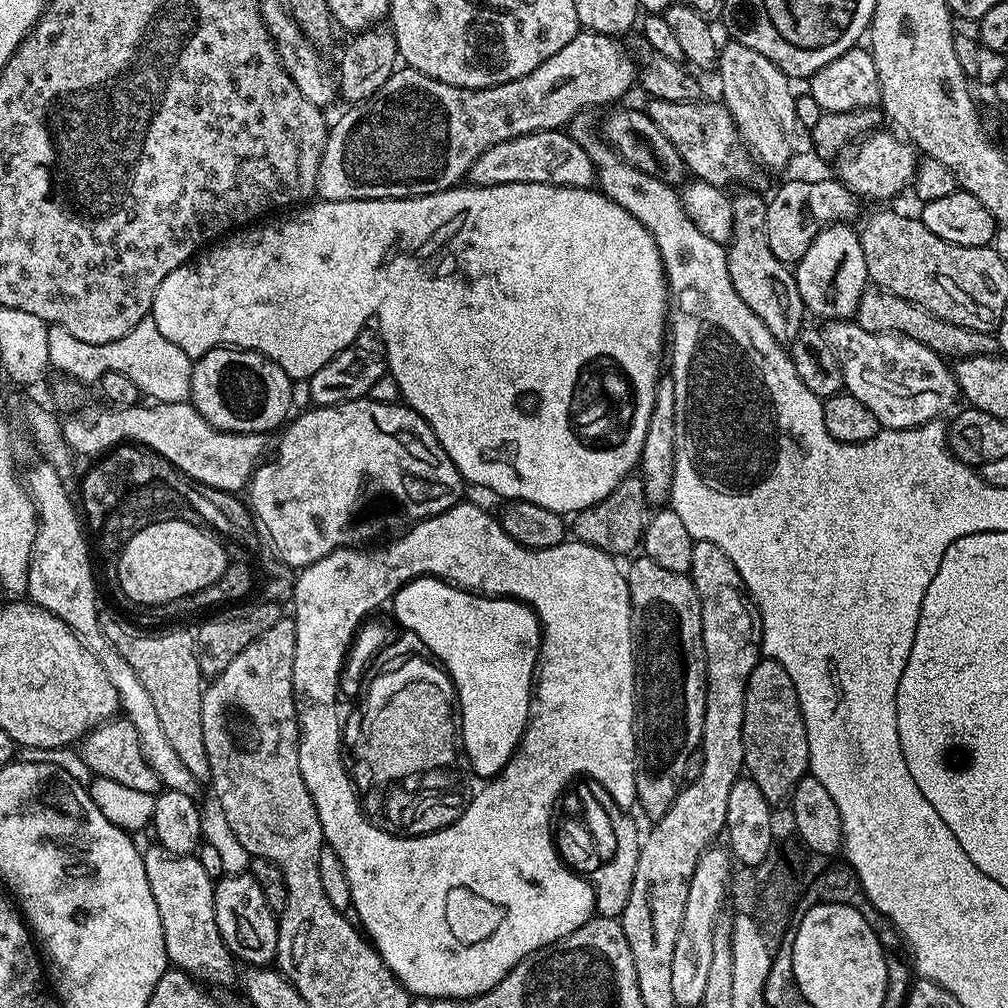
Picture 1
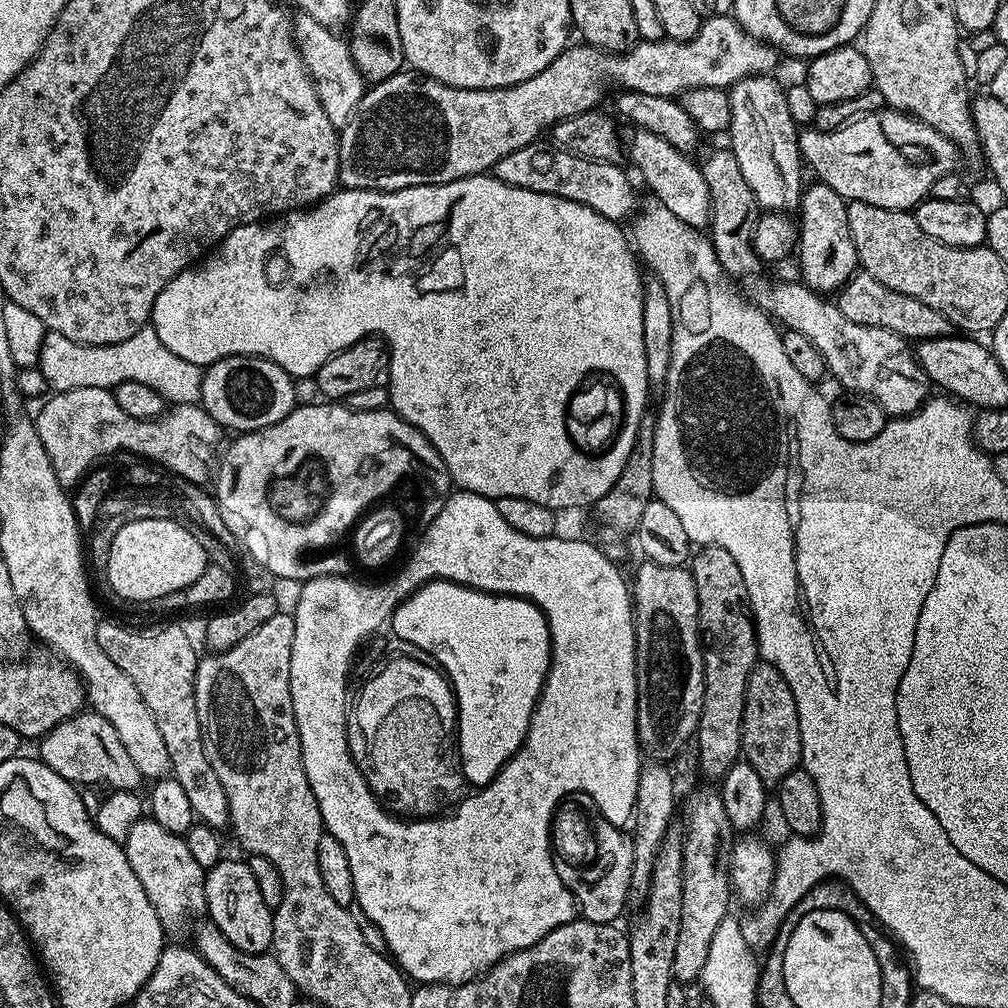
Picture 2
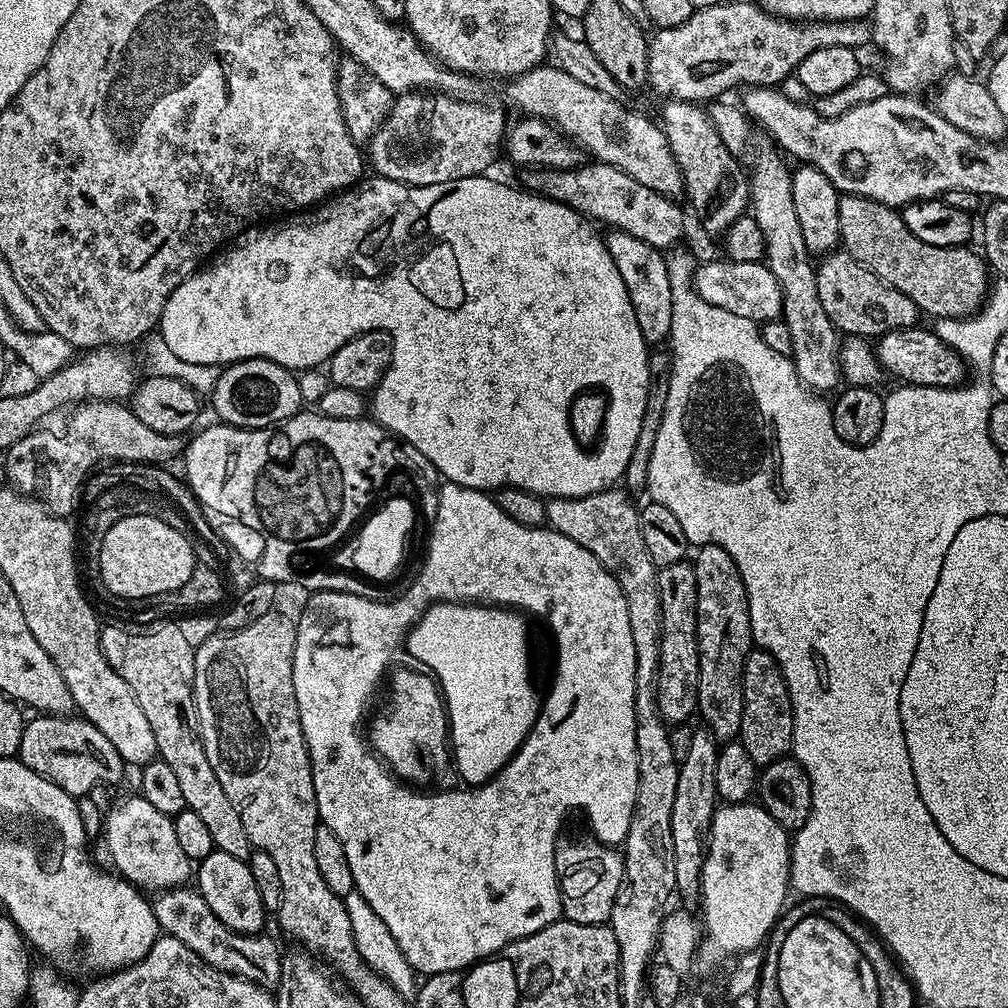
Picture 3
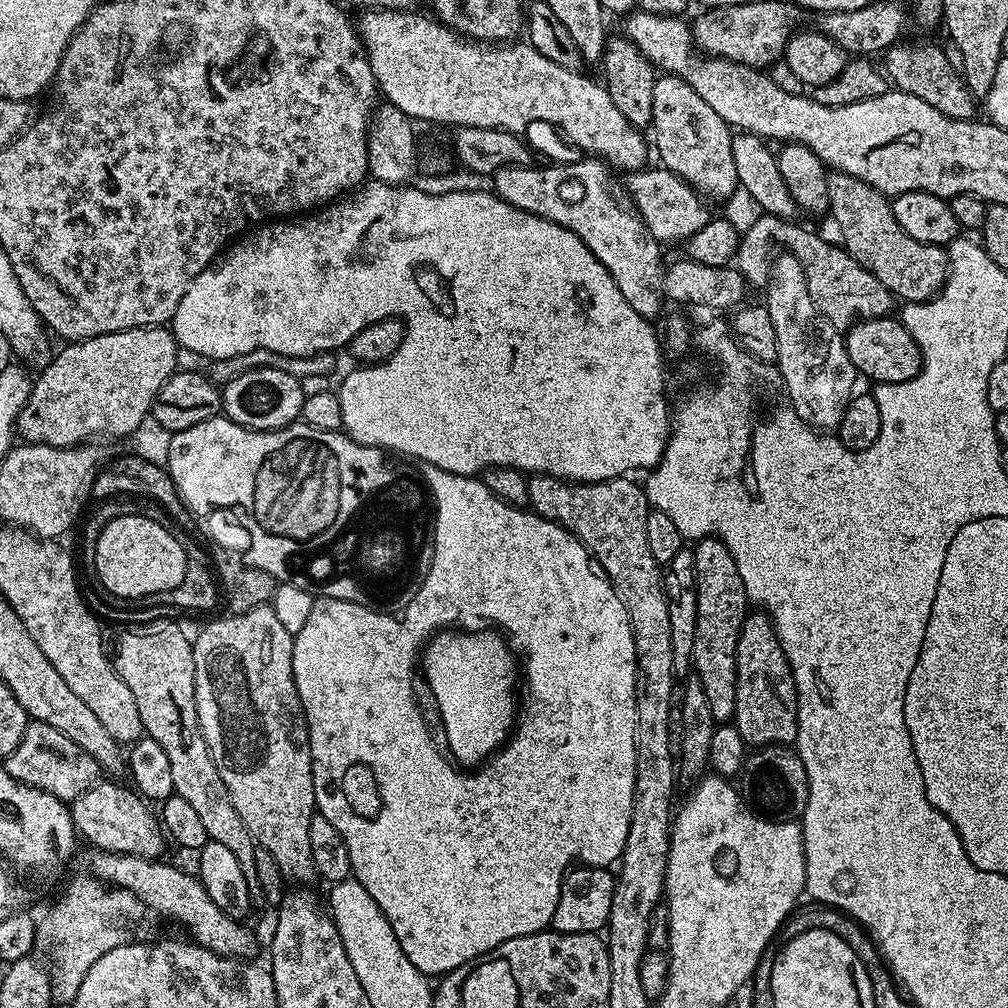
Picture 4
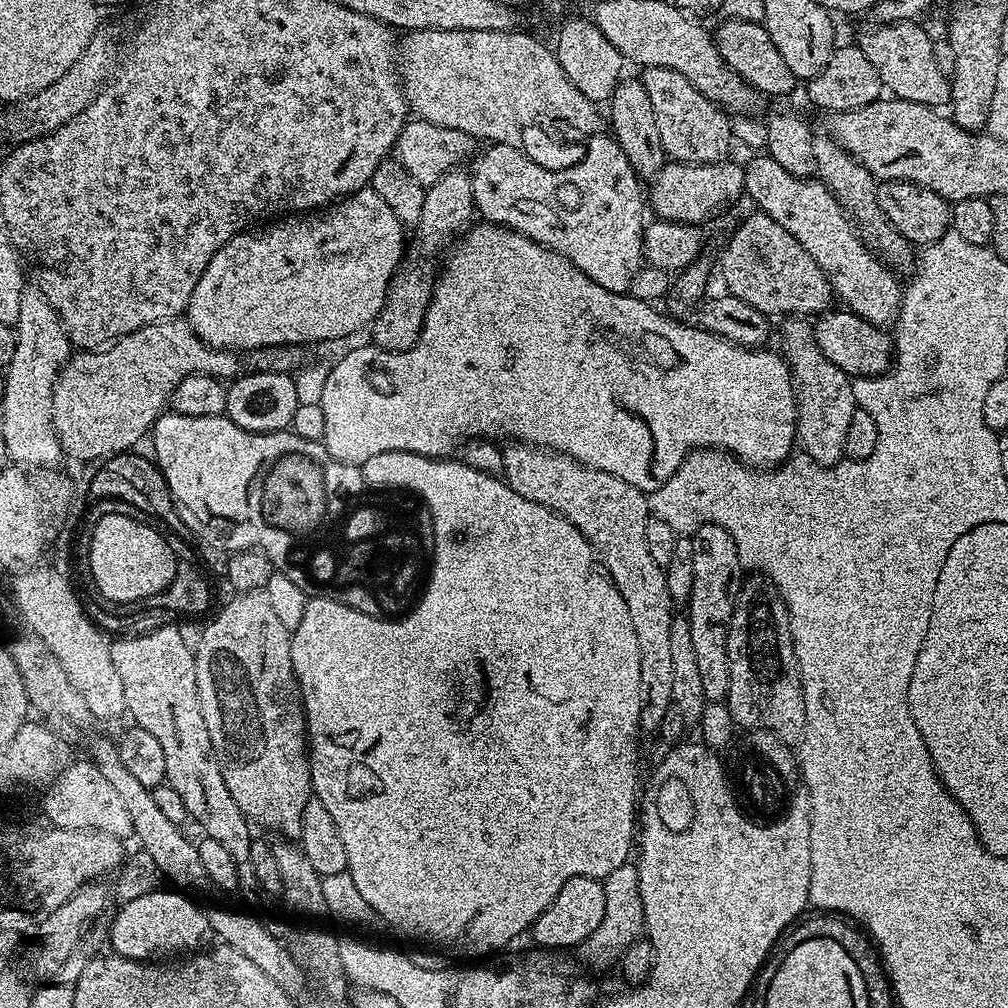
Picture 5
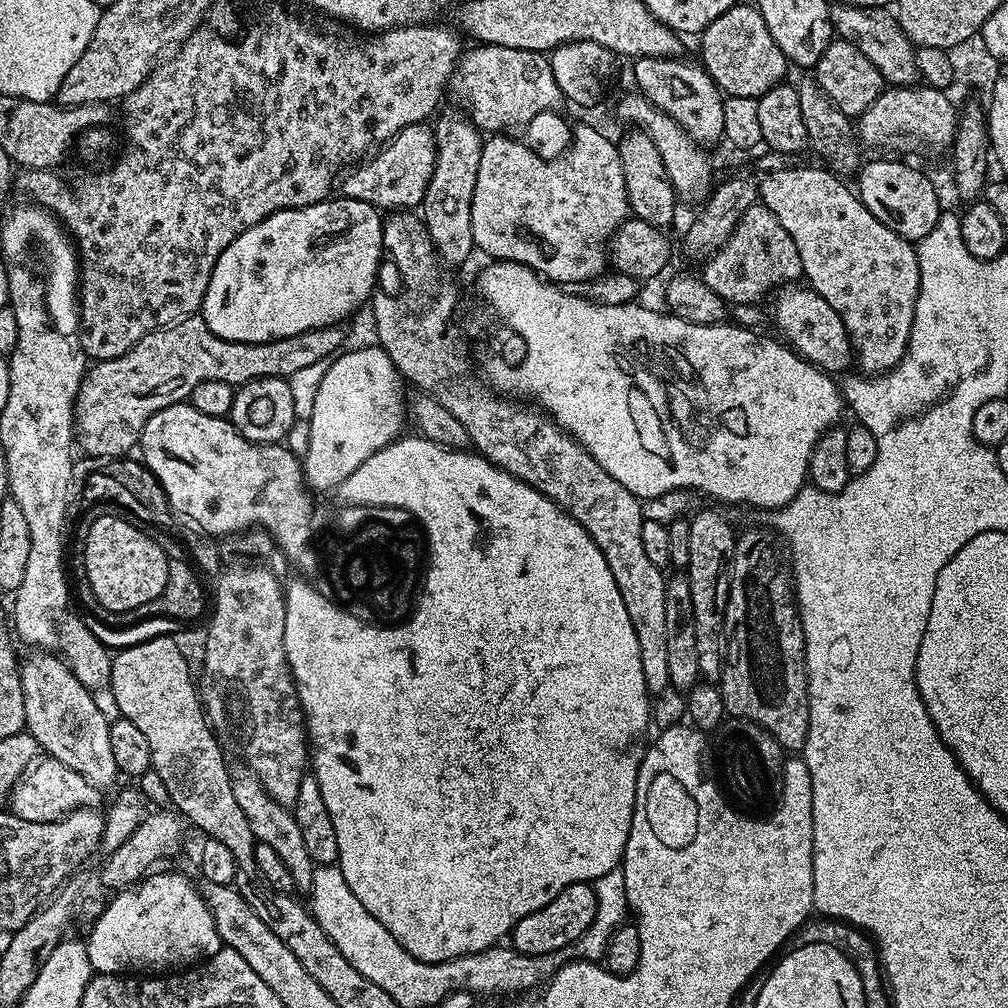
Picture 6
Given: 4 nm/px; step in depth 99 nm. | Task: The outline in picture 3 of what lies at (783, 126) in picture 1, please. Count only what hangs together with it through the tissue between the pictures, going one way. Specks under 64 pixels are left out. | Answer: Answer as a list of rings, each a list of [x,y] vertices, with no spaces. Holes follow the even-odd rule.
[[[779,151],[776,152],[762,153],[757,158],[756,165],[750,168],[750,212],[764,235],[764,255],[768,269],[774,274],[774,278],[778,278],[778,286],[782,290],[782,319],[790,330],[792,365],[796,368],[798,378],[808,389],[816,394],[828,394],[824,392],[831,388],[839,389],[842,384],[842,336],[836,331],[830,318],[826,318],[826,310],[822,310],[816,281],[817,265],[814,263],[813,253],[806,246],[806,238],[802,238],[802,226],[798,226],[798,210],[794,210],[792,172],[784,165],[785,157]]]

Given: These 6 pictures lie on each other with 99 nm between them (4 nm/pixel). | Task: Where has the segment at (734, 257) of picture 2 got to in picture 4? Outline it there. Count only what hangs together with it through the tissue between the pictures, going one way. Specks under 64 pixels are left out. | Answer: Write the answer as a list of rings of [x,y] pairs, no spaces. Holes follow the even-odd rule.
[[[657,75],[654,82],[654,114],[650,132],[656,135],[654,152],[655,155],[656,152],[660,155],[661,162],[659,163],[684,180],[705,201],[728,200],[735,192],[738,192],[740,183],[738,182],[738,170],[734,167],[733,129],[729,128],[727,122],[722,118],[718,118],[718,114],[708,103],[702,102],[698,90],[694,90],[690,82],[686,82],[680,76]]]

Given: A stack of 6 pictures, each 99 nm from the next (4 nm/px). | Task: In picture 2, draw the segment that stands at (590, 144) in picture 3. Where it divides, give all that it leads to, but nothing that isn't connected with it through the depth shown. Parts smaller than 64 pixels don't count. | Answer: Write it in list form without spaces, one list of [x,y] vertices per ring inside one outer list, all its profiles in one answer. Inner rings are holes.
[[[633,131],[632,141],[627,141],[626,156],[629,161],[636,163],[642,179],[648,183],[651,195],[659,200],[670,214],[682,218],[686,226],[707,229],[712,222],[712,199],[706,186],[706,178],[700,172],[700,164],[692,161],[685,153],[680,152],[666,138],[658,138],[658,134]]]

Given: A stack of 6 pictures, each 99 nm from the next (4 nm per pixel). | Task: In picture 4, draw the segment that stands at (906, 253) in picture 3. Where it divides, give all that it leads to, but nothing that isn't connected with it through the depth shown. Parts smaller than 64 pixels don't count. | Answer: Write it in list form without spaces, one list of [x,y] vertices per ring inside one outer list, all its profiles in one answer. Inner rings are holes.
[[[832,170],[828,174],[828,206],[830,216],[836,219],[836,224],[840,227],[841,238],[839,237],[839,239],[842,241],[842,247],[865,270],[874,274],[874,278],[878,278],[878,282],[882,282],[882,286],[886,286],[886,290],[890,290],[893,297],[900,299],[901,296],[901,301],[904,302],[929,300],[943,288],[944,280],[948,276],[947,251],[941,245],[918,242],[918,238],[910,238],[910,234],[906,234],[906,230],[902,230],[902,226],[898,226],[898,218],[894,218],[892,201],[883,192],[879,192],[874,186],[870,186],[850,174]]]

